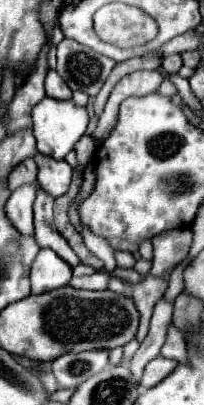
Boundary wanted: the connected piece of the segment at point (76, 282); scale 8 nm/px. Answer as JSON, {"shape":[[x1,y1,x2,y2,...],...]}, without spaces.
{"shape":[[95,272,91,276,73,276,69,284,73,288,83,288,83,290,105,290,107,280,109,280,107,272]]}

